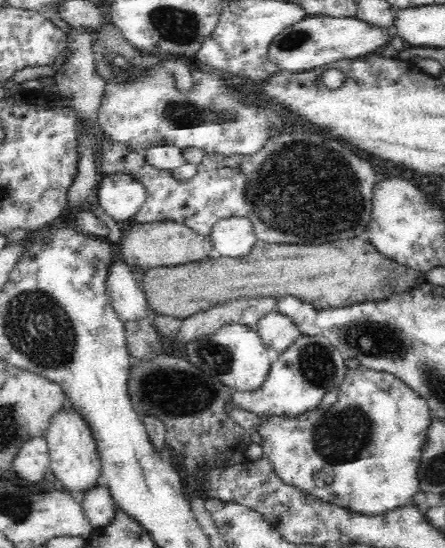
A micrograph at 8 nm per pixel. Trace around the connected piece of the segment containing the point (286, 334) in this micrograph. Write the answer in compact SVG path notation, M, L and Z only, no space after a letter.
M271 309L258 319L258 333L265 347L277 353L285 350L302 334L297 323L281 309Z

